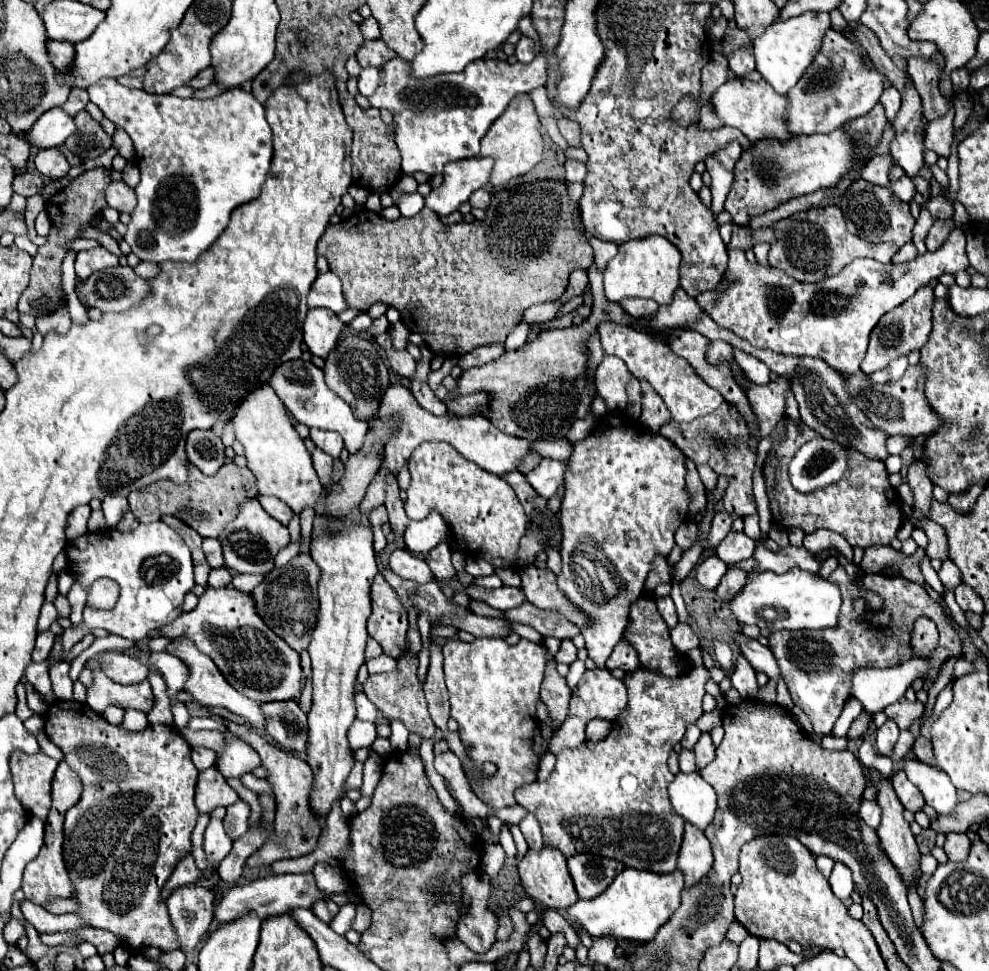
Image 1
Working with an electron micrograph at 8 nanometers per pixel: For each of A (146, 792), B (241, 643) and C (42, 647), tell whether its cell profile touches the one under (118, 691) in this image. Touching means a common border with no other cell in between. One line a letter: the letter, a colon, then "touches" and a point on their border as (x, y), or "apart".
A: touches (92, 709)
B: apart
C: apart

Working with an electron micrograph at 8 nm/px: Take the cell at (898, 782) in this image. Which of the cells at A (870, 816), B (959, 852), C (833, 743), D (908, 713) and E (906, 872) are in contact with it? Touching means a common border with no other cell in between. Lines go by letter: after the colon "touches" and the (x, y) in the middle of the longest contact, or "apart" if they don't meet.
A: apart
B: apart
C: apart
D: apart
E: touches (896, 793)

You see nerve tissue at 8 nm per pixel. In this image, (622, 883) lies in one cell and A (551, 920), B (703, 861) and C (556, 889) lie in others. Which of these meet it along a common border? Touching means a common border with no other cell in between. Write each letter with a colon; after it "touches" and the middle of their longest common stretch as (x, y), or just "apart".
A: touches (567, 918)
B: touches (683, 876)
C: touches (570, 905)

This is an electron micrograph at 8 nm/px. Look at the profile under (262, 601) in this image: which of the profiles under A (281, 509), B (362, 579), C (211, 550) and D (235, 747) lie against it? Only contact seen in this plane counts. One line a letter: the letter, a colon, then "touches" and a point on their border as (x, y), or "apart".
A: apart
B: touches (317, 597)
C: apart
D: apart

